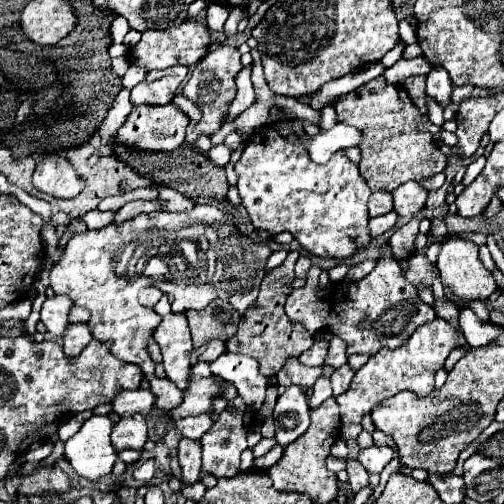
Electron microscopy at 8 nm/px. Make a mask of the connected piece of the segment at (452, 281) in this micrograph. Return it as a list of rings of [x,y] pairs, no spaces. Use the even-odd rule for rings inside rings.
[[[453,237],[453,239],[449,239],[449,243],[445,243],[445,247],[441,249],[441,255],[437,259],[437,267],[439,267],[443,287],[447,287],[455,295],[453,303],[459,309],[467,307],[471,301],[487,301],[491,295],[495,295],[495,291],[499,291],[497,283],[495,283],[495,277],[491,275],[491,271],[487,271],[483,267],[477,251],[479,249],[477,249],[475,243]]]

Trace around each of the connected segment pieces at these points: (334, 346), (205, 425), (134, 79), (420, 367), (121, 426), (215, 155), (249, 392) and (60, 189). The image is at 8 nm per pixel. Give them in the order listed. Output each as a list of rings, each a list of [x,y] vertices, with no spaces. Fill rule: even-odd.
[[[333,337],[331,339],[329,353],[327,353],[325,363],[327,365],[333,365],[333,367],[341,367],[341,365],[347,363],[347,347],[345,347],[345,343],[339,337]]]
[[[197,415],[197,417],[185,417],[175,423],[175,431],[179,437],[189,437],[189,439],[201,439],[201,435],[211,427],[211,417],[209,415]]]
[[[133,67],[133,69],[129,69],[129,73],[123,77],[123,87],[135,87],[141,79],[143,79],[143,75],[145,75],[145,71],[141,71],[141,69],[137,69],[137,67]]]
[[[433,319],[431,323],[421,325],[411,337],[405,347],[397,349],[381,349],[377,355],[369,357],[369,361],[355,373],[349,389],[337,397],[337,403],[341,407],[341,427],[349,423],[361,423],[361,419],[373,409],[375,403],[383,401],[385,397],[393,397],[399,391],[415,391],[417,395],[427,395],[433,391],[435,383],[435,371],[443,367],[449,351],[453,347],[467,347],[467,341],[463,335],[455,335],[451,325],[443,319]]]
[[[131,415],[127,419],[121,419],[115,423],[111,431],[111,443],[117,453],[123,449],[143,449],[147,441],[147,423],[143,415]]]
[[[221,143],[221,145],[217,145],[217,147],[213,147],[211,151],[209,151],[209,159],[215,163],[215,165],[219,165],[219,167],[225,167],[227,163],[229,163],[229,157],[231,157],[231,151]]]
[[[227,353],[211,362],[210,369],[214,375],[231,381],[239,389],[239,395],[245,399],[245,403],[249,403],[253,409],[261,407],[265,399],[267,377],[257,371],[255,359],[249,359],[247,355]]]
[[[43,155],[33,173],[33,187],[57,199],[71,199],[79,195],[83,181],[65,159]]]

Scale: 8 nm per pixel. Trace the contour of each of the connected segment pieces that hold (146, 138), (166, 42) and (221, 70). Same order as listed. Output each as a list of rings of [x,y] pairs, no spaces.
[[[137,105],[119,127],[115,141],[133,147],[135,151],[175,151],[185,141],[185,127],[189,119],[177,107],[169,105]]]
[[[189,19],[189,21],[183,21],[181,25],[169,27],[165,31],[151,31],[151,29],[143,31],[141,41],[127,51],[127,57],[129,57],[131,65],[137,65],[137,67],[143,67],[149,71],[167,69],[173,65],[191,67],[207,53],[207,45],[209,45],[209,29],[205,25]]]
[[[219,45],[215,51],[209,51],[193,69],[191,79],[183,87],[183,95],[201,109],[201,121],[197,121],[195,129],[199,135],[213,135],[221,129],[227,119],[229,105],[235,97],[235,75],[241,69],[241,55],[235,47]]]

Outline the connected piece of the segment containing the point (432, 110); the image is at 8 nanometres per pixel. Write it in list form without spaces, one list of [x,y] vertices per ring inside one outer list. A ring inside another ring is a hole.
[[[425,97],[425,107],[427,107],[427,117],[429,117],[429,121],[431,123],[435,123],[435,125],[443,125],[443,107],[441,107],[441,103],[437,103],[433,97]]]

